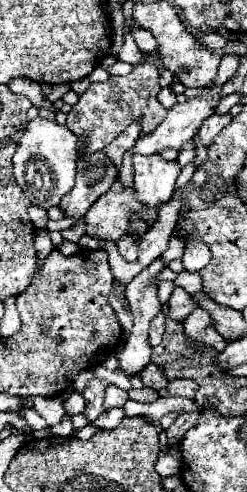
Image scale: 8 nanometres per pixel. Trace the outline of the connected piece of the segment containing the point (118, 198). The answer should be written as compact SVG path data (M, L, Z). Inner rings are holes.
M113 183L113 187L103 197L99 197L87 211L87 233L117 241L129 229L131 211L135 211L147 225L153 225L153 221L157 219L157 213L143 211L143 207L135 203L133 189L123 189L121 183Z

